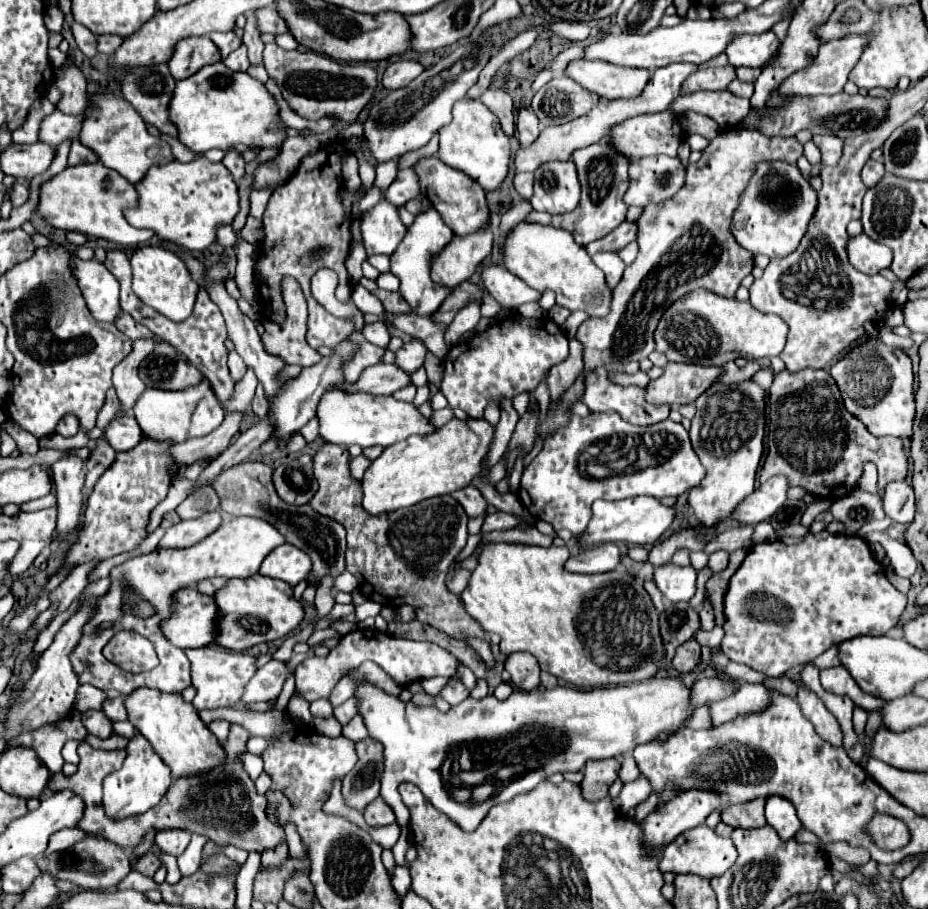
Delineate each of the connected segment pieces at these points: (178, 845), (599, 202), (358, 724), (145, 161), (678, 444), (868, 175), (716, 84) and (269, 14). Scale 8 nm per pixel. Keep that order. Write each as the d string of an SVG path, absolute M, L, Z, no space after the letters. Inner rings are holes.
M171 828L171 830L161 830L155 836L155 844L173 856L181 856L187 848L187 844L191 842L191 832L187 830L179 830L179 828Z
M607 138L601 142L595 142L587 148L575 150L573 160L577 164L579 182L581 182L579 206L569 214L555 214L555 216L533 210L531 214L527 214L525 222L537 222L537 224L545 224L545 226L565 228L571 232L573 240L579 246L587 246L589 242L607 236L611 230L615 230L625 220L627 206L623 206L623 190L627 190L629 160L623 158L621 154L615 154L615 150L611 150L611 146L607 146Z
M355 716L349 724L345 724L345 726L343 726L343 736L351 738L351 740L355 740L355 742L367 738L369 732L367 732L367 728L365 728L365 724L363 724L363 718L361 718L361 716Z
M95 92L91 104L99 106L99 110L95 110L95 114L87 114L87 122L83 122L81 130L81 142L95 150L95 154L99 154L105 166L119 170L119 174L123 174L129 182L137 184L153 166L151 158L147 156L147 148L151 148L151 142L157 142L155 136L147 132L143 118L123 98L111 96L109 92Z
M591 412L589 416L571 414L569 422L555 428L551 436L545 438L543 450L531 460L531 464L523 470L519 500L527 506L529 514L549 522L555 530L567 528L575 536L585 530L587 522L591 520L591 504L597 498L603 500L623 500L633 496L681 496L691 488L699 486L705 476L705 468L701 466L691 440L689 432L683 424L673 420L663 420L651 426L635 426L625 422L617 412Z
M867 160L867 164L863 166L863 172L861 172L861 178L863 178L863 182L865 182L865 186L867 188L871 188L871 186L875 186L881 178L883 178L883 174L885 174L885 168L883 168L883 162L879 162L879 160Z
M725 64L719 68L701 68L693 74L693 78L687 80L687 90L683 90L683 94L695 92L695 90L727 90L727 86L735 78L737 74L731 64Z
M267 6L267 8L259 8L259 30L271 34L285 34L289 32L289 26L281 18L275 6Z

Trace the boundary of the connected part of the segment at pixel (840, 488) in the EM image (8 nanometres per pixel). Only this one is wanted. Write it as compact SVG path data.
M807 368L795 374L789 370L775 374L773 386L769 390L769 402L771 408L777 408L775 416L779 414L779 420L775 420L775 416L771 418L773 424L769 428L769 452L761 468L761 482L783 474L789 478L789 486L801 486L813 496L837 500L857 488L857 480L863 474L865 462L873 462L879 470L879 496L883 496L887 482L905 480L909 454L903 446L903 440L891 436L877 438L859 418L849 414L843 406L837 382L827 370Z

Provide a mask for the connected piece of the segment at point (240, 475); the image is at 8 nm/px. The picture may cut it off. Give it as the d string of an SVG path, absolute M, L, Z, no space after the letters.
M241 462L225 472L221 472L213 486L221 498L221 510L229 516L255 516L269 524L273 524L289 544L307 552L313 560L313 574L315 580L323 574L339 574L345 570L345 528L337 520L315 512L309 504L307 506L291 506L283 502L273 486L273 466L263 462Z

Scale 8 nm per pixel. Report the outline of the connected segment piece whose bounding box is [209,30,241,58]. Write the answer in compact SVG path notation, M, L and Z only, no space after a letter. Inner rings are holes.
M229 30L229 32L223 32L223 34L209 34L209 38L215 42L215 46L219 48L221 52L221 58L227 58L227 54L231 54L231 50L239 48L241 46L241 38Z

